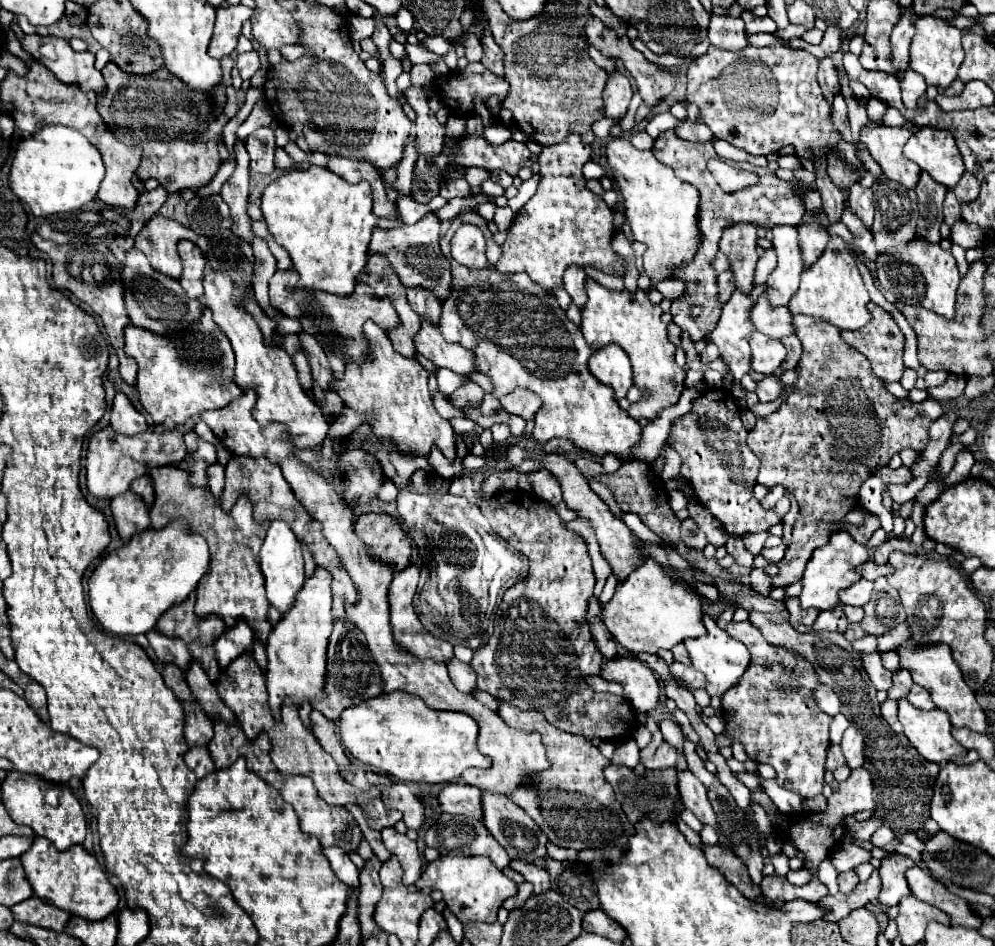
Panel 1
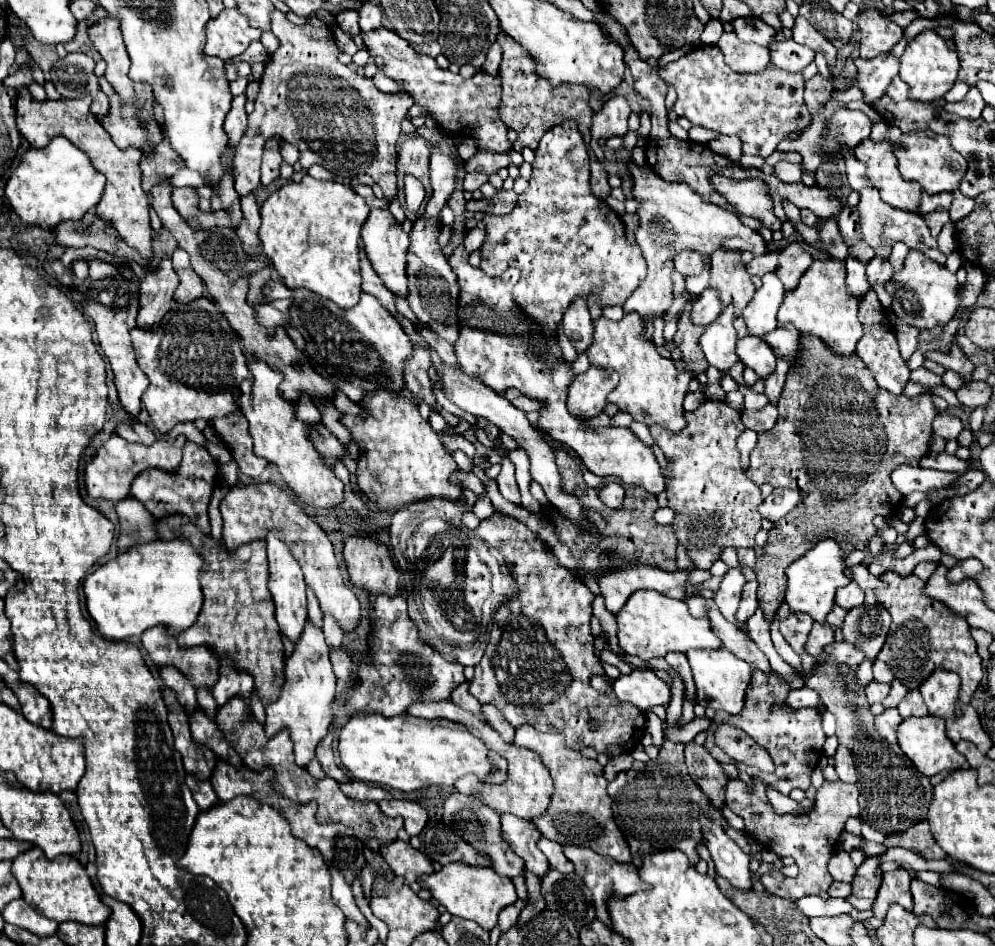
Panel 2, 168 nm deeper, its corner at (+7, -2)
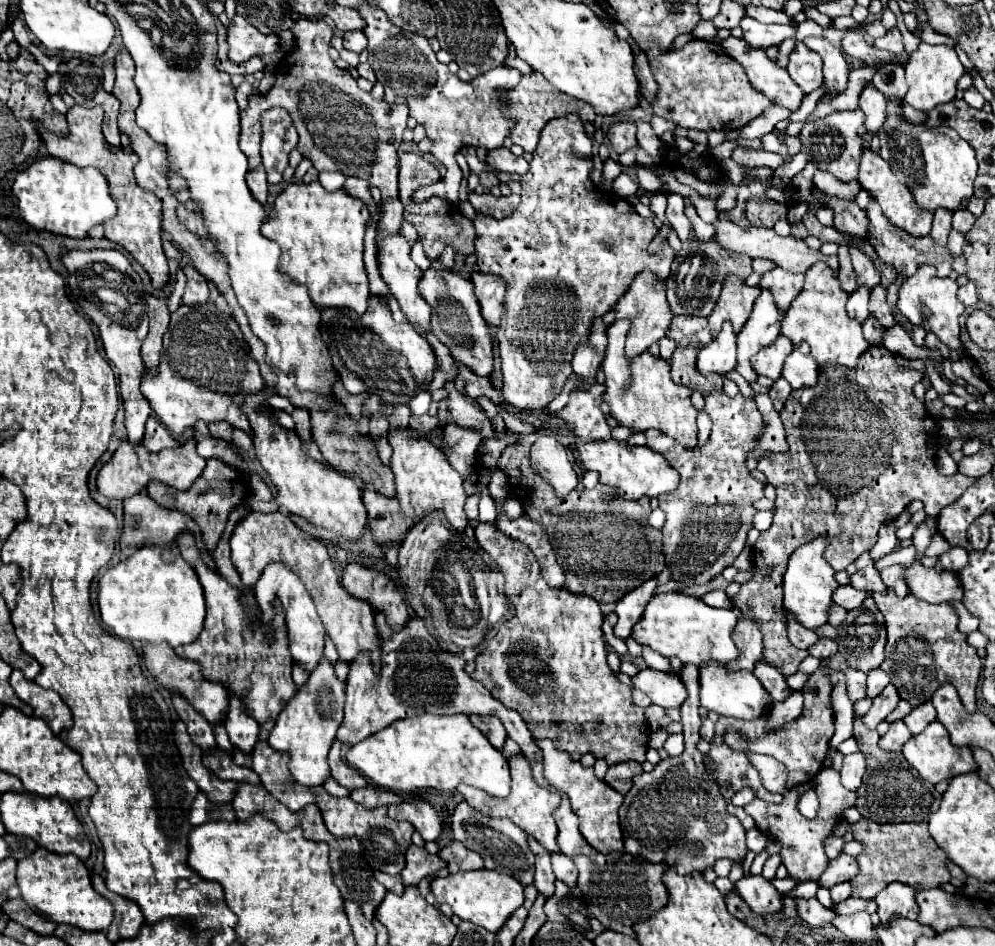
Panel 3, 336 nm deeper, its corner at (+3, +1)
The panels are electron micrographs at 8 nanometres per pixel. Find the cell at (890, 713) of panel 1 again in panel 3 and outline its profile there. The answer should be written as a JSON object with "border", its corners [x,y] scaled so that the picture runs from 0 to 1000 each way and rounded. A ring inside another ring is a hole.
{"border":[[[903,761],[903,763],[896,763],[892,776],[884,780],[884,791],[890,795],[905,795],[911,782],[915,782],[915,772],[907,761]]]}

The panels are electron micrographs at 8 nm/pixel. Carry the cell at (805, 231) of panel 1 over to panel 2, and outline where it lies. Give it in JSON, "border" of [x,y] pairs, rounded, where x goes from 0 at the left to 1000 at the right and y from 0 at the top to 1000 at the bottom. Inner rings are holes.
{"border":[[[794,257],[786,267],[784,267],[784,276],[782,276],[782,291],[790,303],[790,308],[796,308],[804,293],[808,291],[808,286],[816,280],[818,272],[806,263],[804,257]]]}

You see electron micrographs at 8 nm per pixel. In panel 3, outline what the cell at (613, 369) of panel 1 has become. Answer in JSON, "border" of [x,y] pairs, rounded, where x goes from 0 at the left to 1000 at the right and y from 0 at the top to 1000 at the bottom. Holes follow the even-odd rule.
{"border":[[[595,406],[589,412],[577,412],[573,425],[559,436],[561,442],[575,450],[575,459],[589,467],[613,465],[613,450],[603,433],[607,410],[607,406]]]}

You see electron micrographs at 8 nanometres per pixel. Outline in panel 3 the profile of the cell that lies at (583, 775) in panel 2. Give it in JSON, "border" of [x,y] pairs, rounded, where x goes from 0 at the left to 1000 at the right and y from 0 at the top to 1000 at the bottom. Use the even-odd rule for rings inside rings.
{"border":[[[539,782],[547,795],[547,820],[559,833],[565,835],[575,850],[575,856],[583,865],[583,882],[587,888],[601,901],[619,901],[627,899],[627,884],[621,869],[621,854],[625,852],[627,841],[613,833],[609,827],[597,820],[597,812],[587,812],[583,805],[577,805],[569,795],[557,791],[555,782]]]}

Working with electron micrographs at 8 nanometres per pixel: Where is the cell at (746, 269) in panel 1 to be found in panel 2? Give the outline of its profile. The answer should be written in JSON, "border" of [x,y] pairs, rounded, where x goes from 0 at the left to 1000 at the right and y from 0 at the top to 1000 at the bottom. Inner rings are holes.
{"border":[[[720,263],[714,272],[714,303],[724,308],[726,322],[736,320],[740,325],[740,333],[744,333],[758,312],[758,299],[744,274],[744,267],[734,263]]]}

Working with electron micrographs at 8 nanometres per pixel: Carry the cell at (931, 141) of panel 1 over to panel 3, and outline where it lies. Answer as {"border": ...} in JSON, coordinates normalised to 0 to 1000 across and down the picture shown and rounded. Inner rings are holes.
{"border":[[[892,104],[890,129],[882,146],[884,165],[894,173],[903,190],[919,205],[919,211],[927,222],[939,224],[943,220],[951,220],[961,224],[973,216],[975,207],[979,205],[983,171],[979,156],[967,148],[961,137],[953,133],[933,135],[929,131],[915,131],[907,127],[907,106]]]}

